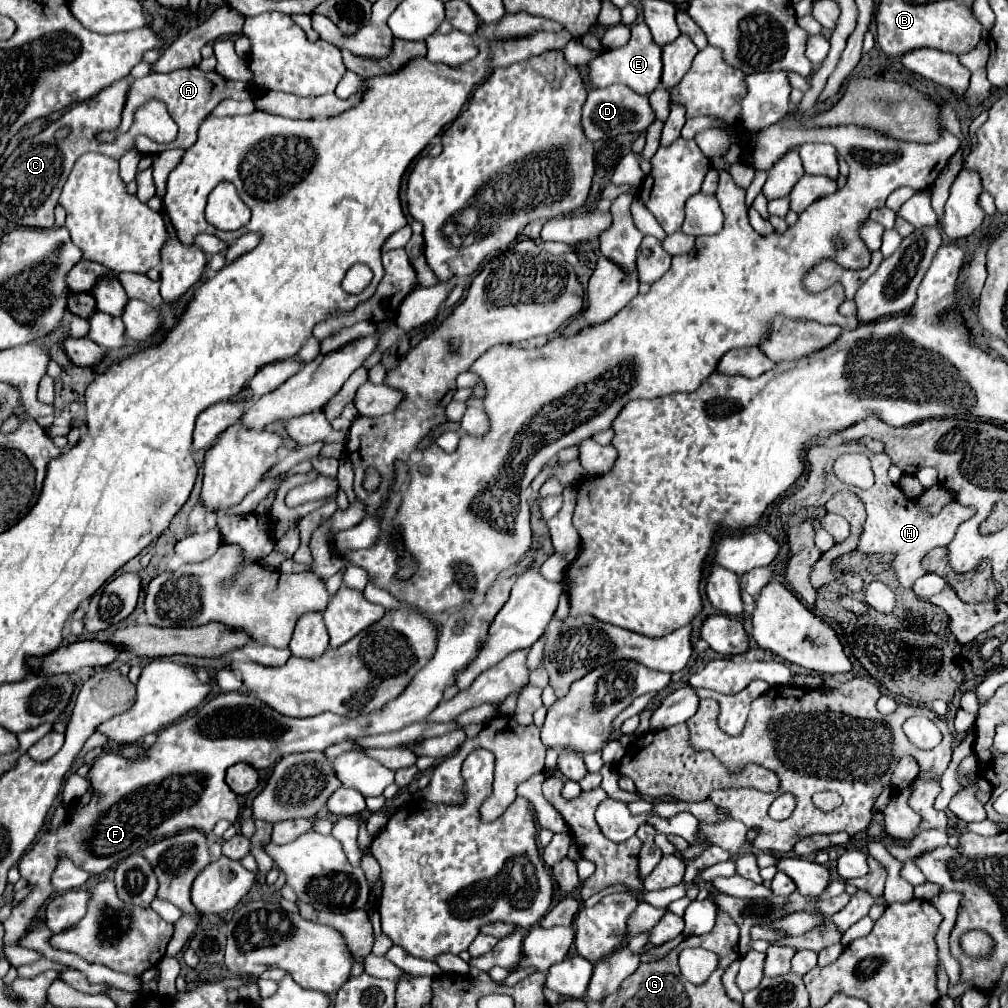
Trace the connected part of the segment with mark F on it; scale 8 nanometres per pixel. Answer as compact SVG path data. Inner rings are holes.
M500 576L488 588L482 604L452 612L448 622L440 628L434 658L414 676L410 686L380 712L358 718L344 718L332 712L312 718L290 718L258 702L254 696L222 692L208 700L194 716L180 718L178 724L160 730L146 758L132 762L112 752L98 756L88 772L94 790L90 802L70 814L54 832L42 834L20 858L20 874L32 890L14 906L10 918L4 922L4 942L14 946L30 930L42 904L54 894L50 878L60 856L70 858L74 866L90 874L100 874L130 854L136 854L140 848L166 838L166 834L192 828L212 832L218 820L236 822L240 804L237 795L224 782L228 766L250 762L250 766L260 770L276 764L286 754L324 750L330 744L350 738L396 732L408 724L424 722L444 698L444 690L456 682L458 670L464 670L478 656L482 638L486 638L490 622L504 606L512 584L512 578Z

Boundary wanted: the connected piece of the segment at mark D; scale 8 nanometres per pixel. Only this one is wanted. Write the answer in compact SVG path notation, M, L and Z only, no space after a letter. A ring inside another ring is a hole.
M612 84L606 88L594 88L588 92L588 98L582 106L582 128L588 140L604 140L604 138L614 138L620 134L628 132L644 132L648 126L656 120L656 114L650 106L648 96L636 94L634 90L628 90L628 86L622 84Z

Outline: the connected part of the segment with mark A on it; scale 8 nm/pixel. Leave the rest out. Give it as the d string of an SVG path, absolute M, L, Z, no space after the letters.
M186 68L186 70L174 70L168 74L148 74L144 78L138 78L132 82L132 88L128 92L128 100L122 112L122 122L118 126L118 130L104 130L102 134L98 134L100 142L114 142L116 136L124 134L130 130L132 122L134 122L134 112L138 110L138 106L142 106L144 102L150 100L160 100L166 104L172 120L178 124L178 136L172 144L158 144L154 140L150 140L148 136L138 136L136 138L136 150L142 154L158 154L162 150L168 148L190 148L196 138L198 138L198 128L202 124L202 120L222 102L222 100L252 100L254 92L250 88L250 84L246 82L238 82L238 80L228 80L224 76L220 76L216 70L212 72L202 72L200 68Z

